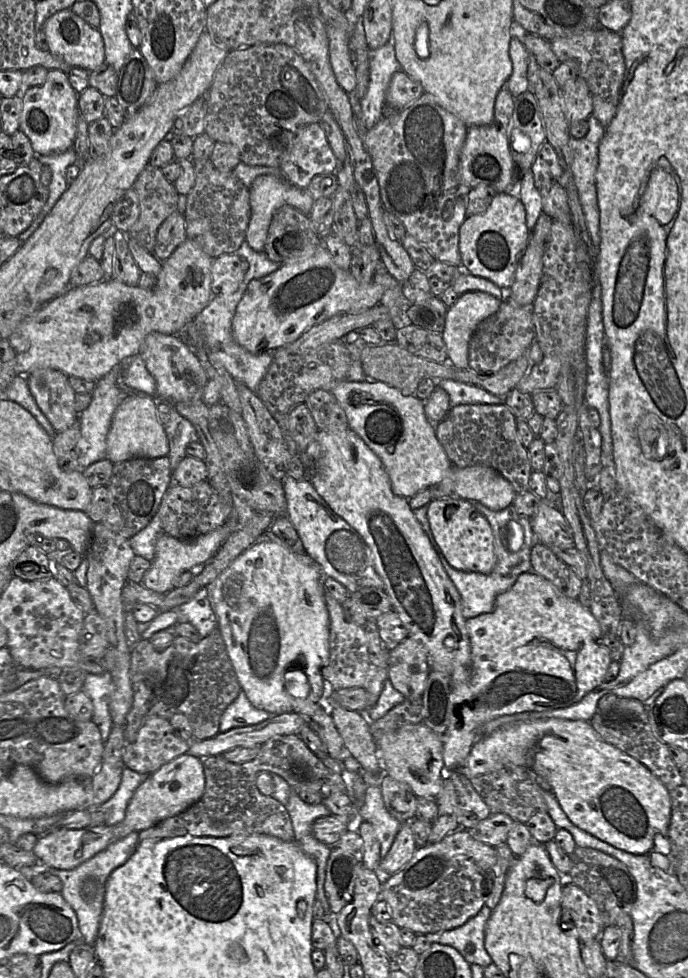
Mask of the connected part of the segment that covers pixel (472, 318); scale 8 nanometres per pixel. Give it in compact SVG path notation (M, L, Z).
M472 291L461 294L457 302L448 308L441 336L448 359L453 365L469 369L468 347L471 336L482 320L499 309L501 302L489 293Z

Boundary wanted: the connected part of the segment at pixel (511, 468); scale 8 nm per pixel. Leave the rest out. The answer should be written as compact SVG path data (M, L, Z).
M504 403L460 404L450 408L445 418L438 424L435 424L435 426L436 437L455 467L487 466L496 470L506 478L517 494L529 490L529 481L533 469L530 464L528 448L520 440L516 417Z

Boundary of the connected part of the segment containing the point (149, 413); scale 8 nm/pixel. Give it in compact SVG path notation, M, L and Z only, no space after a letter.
M128 395L116 409L106 439L106 459L113 464L132 458L168 456L169 444L164 426L157 417L157 403L153 396Z

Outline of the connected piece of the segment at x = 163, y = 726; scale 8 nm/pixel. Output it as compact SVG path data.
M152 717L142 724L135 741L125 744L122 762L125 767L135 772L150 775L172 759L187 753L189 746L190 741L176 736L167 719Z

